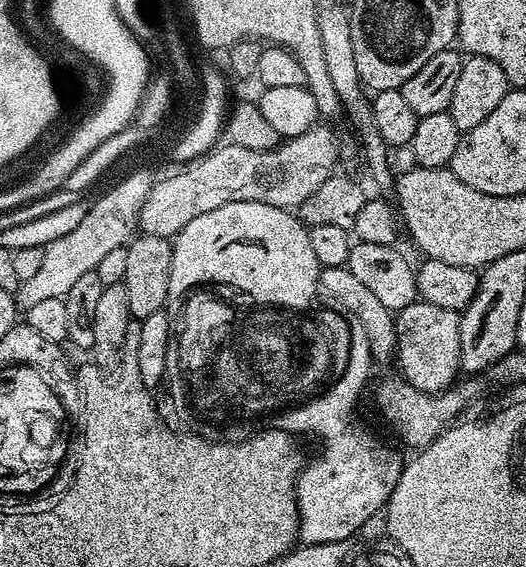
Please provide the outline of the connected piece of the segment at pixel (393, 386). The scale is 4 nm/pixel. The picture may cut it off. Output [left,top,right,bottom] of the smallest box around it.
[377,378,485,450]

